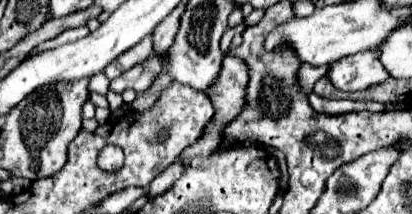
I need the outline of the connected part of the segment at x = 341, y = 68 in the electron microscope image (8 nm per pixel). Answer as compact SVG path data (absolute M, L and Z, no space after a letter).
M370 50L370 52L358 52L346 56L330 64L328 76L338 90L356 92L382 84L384 80L388 80L390 74L388 70L384 70L384 64L380 62L380 52Z

